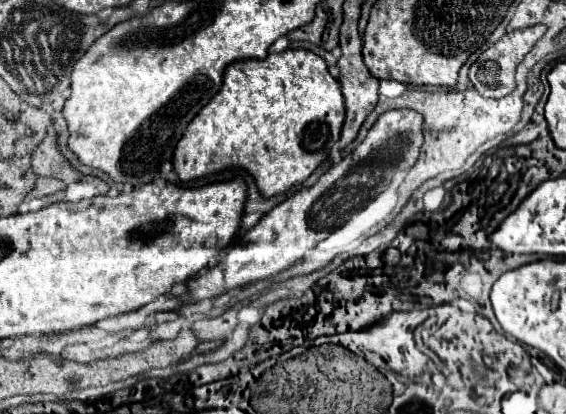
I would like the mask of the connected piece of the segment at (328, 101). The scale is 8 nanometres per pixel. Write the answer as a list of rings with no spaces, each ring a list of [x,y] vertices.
[[[286,49],[282,53],[270,53],[266,59],[234,61],[224,71],[224,83],[222,83],[218,95],[198,113],[198,117],[194,117],[194,121],[190,121],[182,141],[178,141],[178,145],[174,149],[174,161],[172,161],[174,163],[174,171],[178,173],[178,177],[182,181],[190,181],[190,179],[198,179],[198,177],[204,177],[204,175],[210,175],[210,173],[218,173],[218,171],[228,169],[228,167],[244,167],[250,175],[254,175],[256,185],[258,185],[262,195],[272,197],[272,195],[284,193],[294,183],[304,183],[314,173],[314,169],[326,159],[326,155],[330,153],[332,145],[340,139],[340,129],[342,129],[344,113],[346,113],[346,107],[344,107],[344,97],[342,97],[340,83],[328,73],[326,61],[320,55],[312,53],[312,51],[306,51],[306,49]]]

